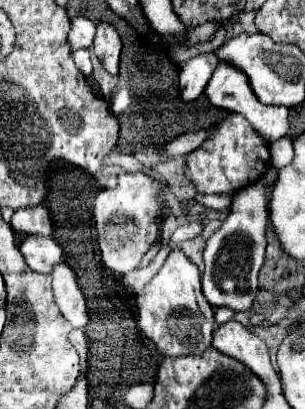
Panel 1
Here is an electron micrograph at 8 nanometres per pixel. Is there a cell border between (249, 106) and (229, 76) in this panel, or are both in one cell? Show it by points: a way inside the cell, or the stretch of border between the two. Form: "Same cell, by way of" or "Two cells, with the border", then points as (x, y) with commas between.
Same cell, by way of (240, 92)

